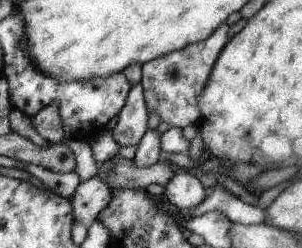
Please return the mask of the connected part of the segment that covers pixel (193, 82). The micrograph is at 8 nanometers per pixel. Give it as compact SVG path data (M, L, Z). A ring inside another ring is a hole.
M225 22L216 29L215 34L210 35L201 42L192 43L185 49L174 51L172 54L160 55L160 58L152 59L142 66L142 87L144 98L148 105L148 114L158 113L161 121L170 123L170 128L180 127L184 129L190 124L195 124L202 117L198 97L204 95L204 87L208 83L210 71L214 63L219 59L220 51L228 43L230 26Z

